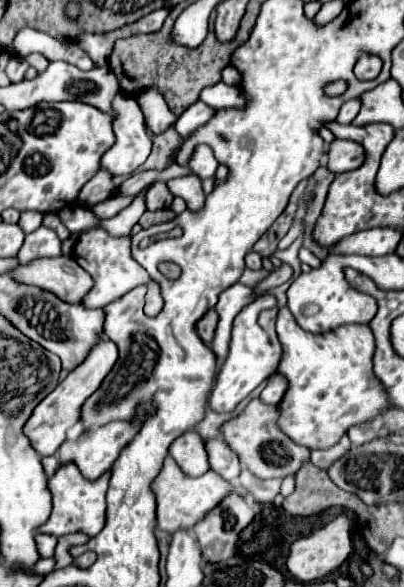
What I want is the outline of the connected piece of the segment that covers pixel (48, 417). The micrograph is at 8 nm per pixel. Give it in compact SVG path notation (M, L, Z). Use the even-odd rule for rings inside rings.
M102 340L98 342L92 352L88 354L88 358L80 364L80 368L74 368L32 412L32 416L28 418L28 422L24 424L24 436L28 436L32 448L40 454L40 456L52 456L60 444L66 440L66 432L70 426L74 426L80 418L80 408L84 404L84 400L88 400L88 396L92 396L92 392L96 392L102 384L102 380L106 378L106 374L112 370L114 362L118 358L118 348L112 340Z

